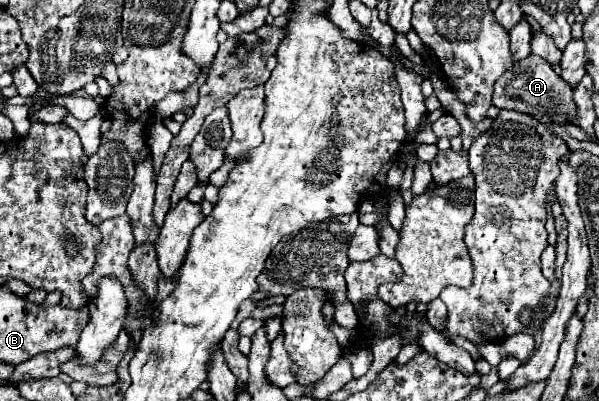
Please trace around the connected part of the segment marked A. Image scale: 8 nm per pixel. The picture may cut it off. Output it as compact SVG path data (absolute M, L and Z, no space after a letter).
M528 55L524 61L508 69L494 85L494 105L498 109L518 109L530 115L550 115L568 117L570 123L576 121L576 101L572 97L572 87L554 73L554 69L542 57Z

